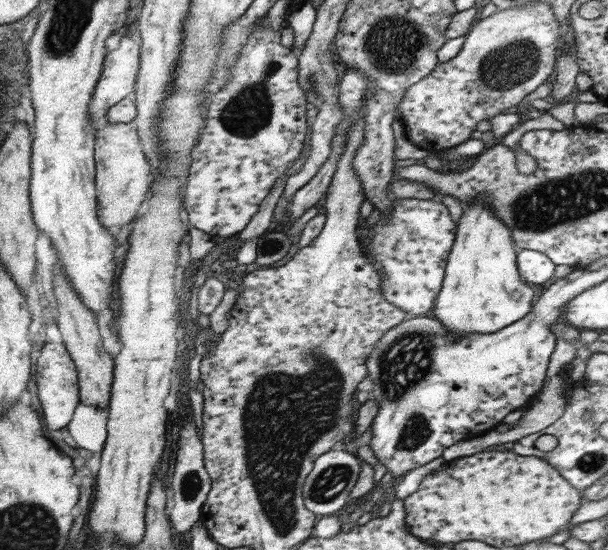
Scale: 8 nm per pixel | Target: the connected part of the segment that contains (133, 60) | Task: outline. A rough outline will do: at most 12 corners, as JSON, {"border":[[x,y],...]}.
{"border":[[142,36],[108,52],[91,99],[98,126],[109,108],[136,92]]}

